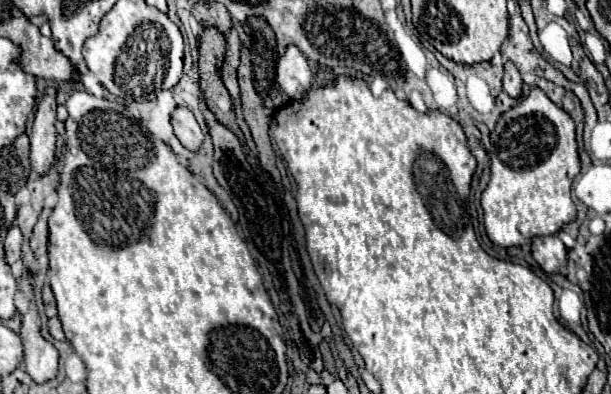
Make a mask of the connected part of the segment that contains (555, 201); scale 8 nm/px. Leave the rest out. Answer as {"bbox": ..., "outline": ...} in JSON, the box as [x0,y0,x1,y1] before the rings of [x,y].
{"bbox":[480,87,580,247],"outline":[[[532,87],[518,105],[500,115],[490,139],[494,145],[490,151],[490,181],[482,191],[480,205],[484,209],[484,227],[492,243],[500,247],[528,245],[532,237],[554,235],[564,223],[576,217],[576,207],[570,199],[572,179],[580,173],[574,121],[564,109],[554,105],[540,87]]]}

